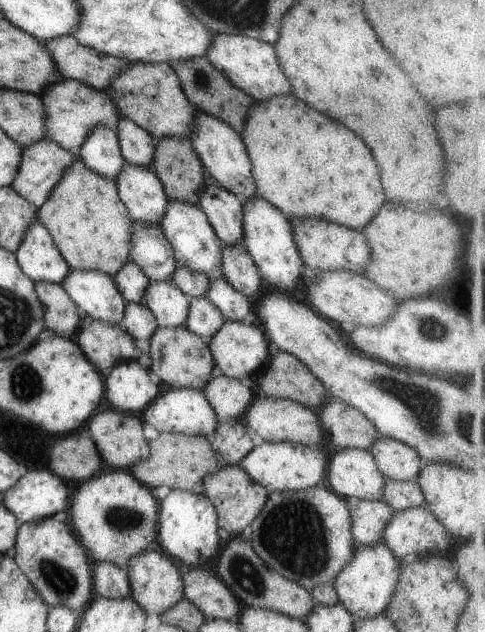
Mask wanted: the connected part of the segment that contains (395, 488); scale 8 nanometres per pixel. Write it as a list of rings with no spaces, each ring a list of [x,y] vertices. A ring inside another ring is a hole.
[[[387,480],[382,492],[382,501],[389,504],[395,511],[408,510],[416,506],[425,506],[422,489],[417,481]]]

